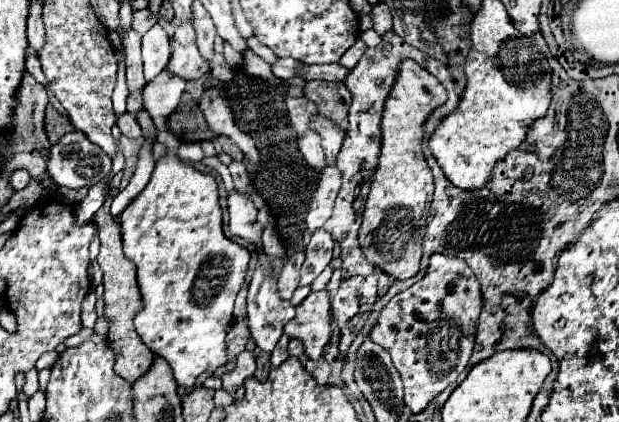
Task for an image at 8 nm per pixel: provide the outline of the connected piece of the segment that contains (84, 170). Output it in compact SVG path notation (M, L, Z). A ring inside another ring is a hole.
M72 131L64 135L56 145L50 149L50 159L48 159L48 173L50 177L60 185L68 189L82 189L82 187L92 187L100 179L104 179L112 169L112 159L100 151L88 137L80 131Z

